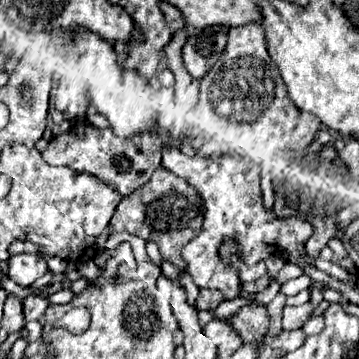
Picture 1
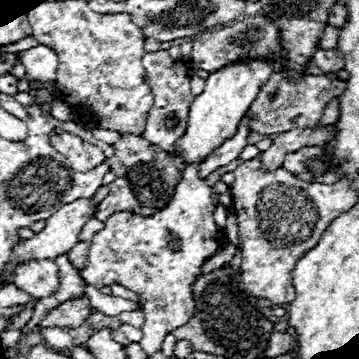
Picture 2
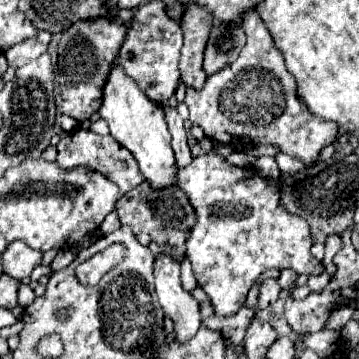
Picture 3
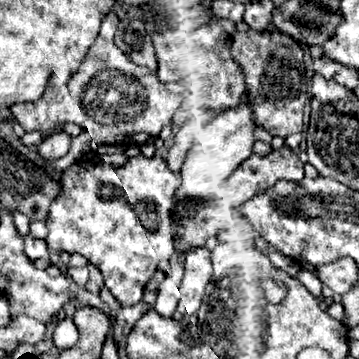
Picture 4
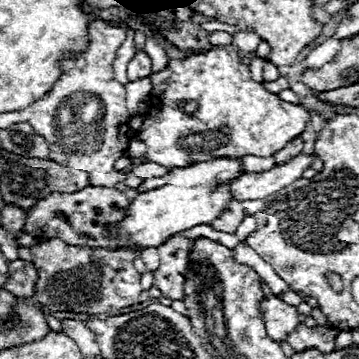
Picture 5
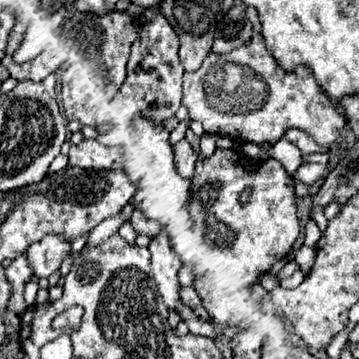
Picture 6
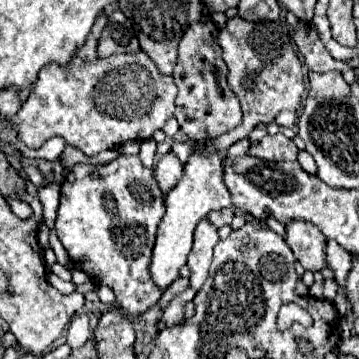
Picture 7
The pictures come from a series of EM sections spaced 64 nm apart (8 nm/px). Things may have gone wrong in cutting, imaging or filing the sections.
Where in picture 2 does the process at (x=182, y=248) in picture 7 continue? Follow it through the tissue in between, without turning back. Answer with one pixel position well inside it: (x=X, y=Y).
(x=213, y=117)

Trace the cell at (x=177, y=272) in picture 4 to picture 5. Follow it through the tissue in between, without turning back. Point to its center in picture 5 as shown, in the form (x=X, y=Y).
(x=249, y=162)

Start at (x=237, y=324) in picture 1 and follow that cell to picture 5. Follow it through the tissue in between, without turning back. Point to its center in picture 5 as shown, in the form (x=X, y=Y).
(x=357, y=62)

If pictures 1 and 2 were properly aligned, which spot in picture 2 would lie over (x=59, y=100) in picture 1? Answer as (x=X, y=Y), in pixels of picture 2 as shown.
(x=202, y=39)

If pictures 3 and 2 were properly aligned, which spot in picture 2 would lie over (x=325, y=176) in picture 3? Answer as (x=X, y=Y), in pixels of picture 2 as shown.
(x=242, y=311)

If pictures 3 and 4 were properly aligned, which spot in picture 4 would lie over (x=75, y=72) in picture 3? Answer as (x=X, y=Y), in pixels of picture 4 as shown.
(x=290, y=88)

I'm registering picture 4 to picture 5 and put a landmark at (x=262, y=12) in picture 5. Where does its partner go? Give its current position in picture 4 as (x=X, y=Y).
(x=17, y=273)

